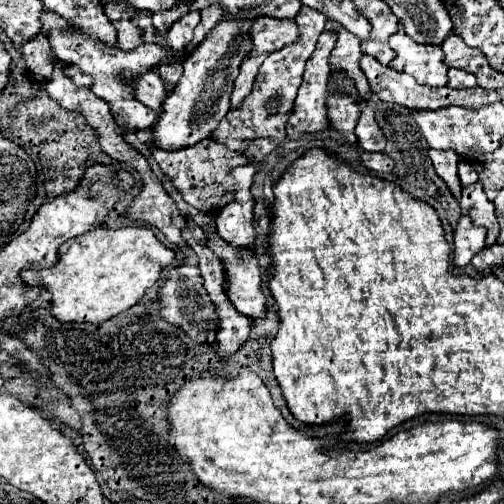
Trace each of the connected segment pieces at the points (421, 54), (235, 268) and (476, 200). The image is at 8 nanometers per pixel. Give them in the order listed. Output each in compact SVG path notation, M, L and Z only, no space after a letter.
M404 32L392 36L390 48L396 52L396 58L390 64L396 72L406 72L424 86L448 84L448 66L442 60L444 56L440 48L416 44Z
M218 234L208 238L208 246L222 258L228 270L228 298L236 310L248 318L266 318L266 294L260 288L262 270L256 256L248 256L248 252L236 252L236 248L224 244Z
M466 186L462 190L462 200L460 200L462 214L472 216L472 222L476 226L484 226L488 230L486 236L486 246L496 244L496 238L500 234L500 226L494 214L494 204L484 196L484 190L476 186Z

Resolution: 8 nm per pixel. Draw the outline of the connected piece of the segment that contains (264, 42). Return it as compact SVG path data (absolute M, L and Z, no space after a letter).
M256 18L248 30L252 38L252 52L256 54L272 54L274 50L280 50L292 40L296 40L296 22L294 20L278 20L278 18Z

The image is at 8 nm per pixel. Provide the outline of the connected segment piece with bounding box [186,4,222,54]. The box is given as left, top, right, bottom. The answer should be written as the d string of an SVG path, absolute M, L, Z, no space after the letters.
M212 4L212 8L206 8L204 12L200 12L200 24L196 26L196 30L194 30L194 38L192 38L192 42L186 46L186 52L188 54L192 54L194 50L196 50L196 46L200 46L204 40L206 40L206 36L208 36L208 32L220 22L220 18L222 18L222 10L220 10L220 4Z

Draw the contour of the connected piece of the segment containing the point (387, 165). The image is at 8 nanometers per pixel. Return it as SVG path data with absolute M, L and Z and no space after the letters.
M362 152L360 162L372 172L390 172L392 170L392 160L382 152Z

